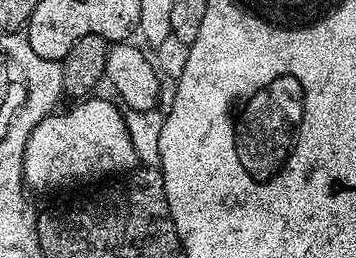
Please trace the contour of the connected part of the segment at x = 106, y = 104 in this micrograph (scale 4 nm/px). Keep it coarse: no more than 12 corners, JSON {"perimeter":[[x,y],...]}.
{"perimeter":[[80,99],[29,134],[23,182],[71,188],[140,167],[114,99]]}

